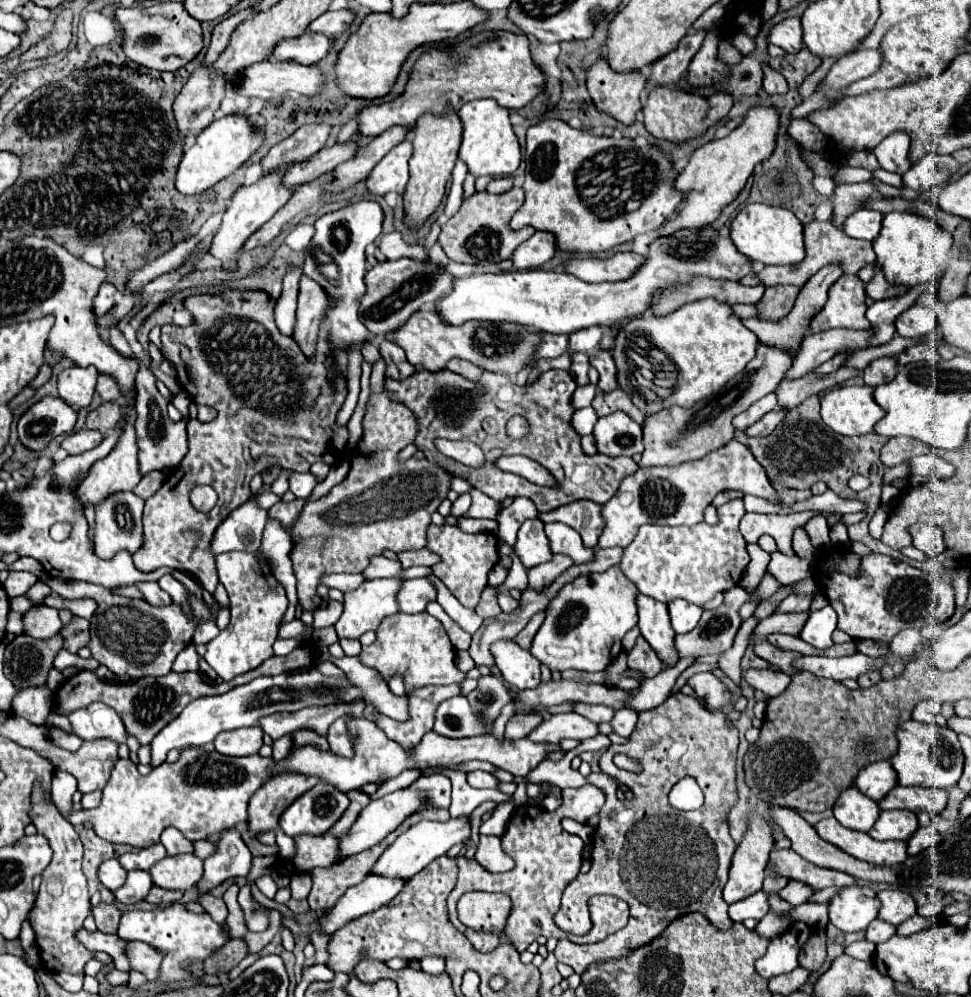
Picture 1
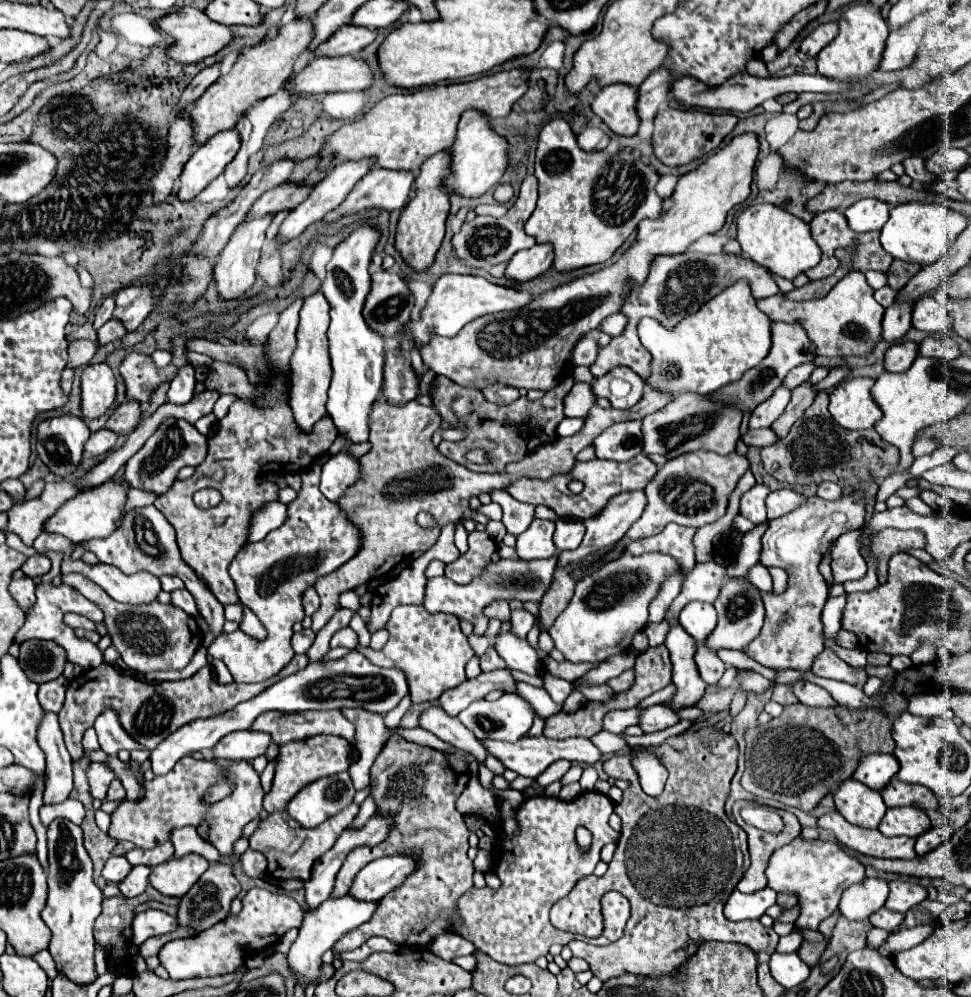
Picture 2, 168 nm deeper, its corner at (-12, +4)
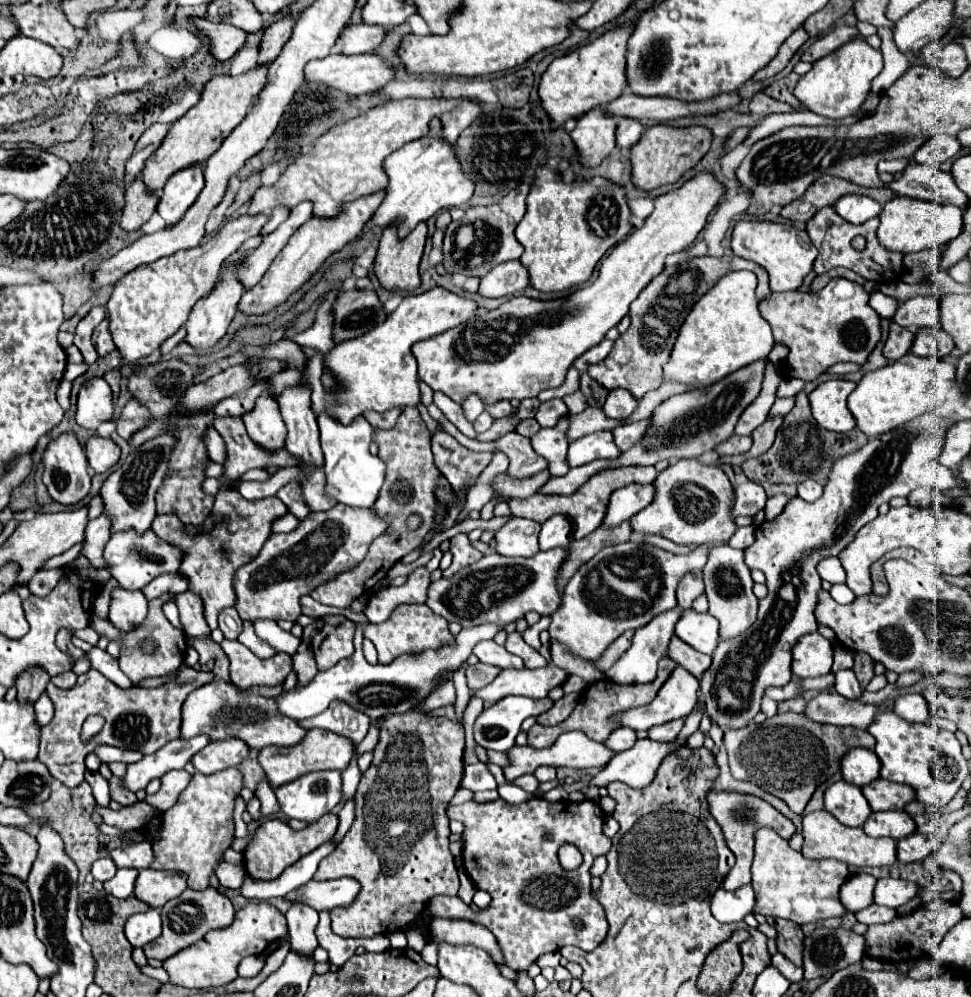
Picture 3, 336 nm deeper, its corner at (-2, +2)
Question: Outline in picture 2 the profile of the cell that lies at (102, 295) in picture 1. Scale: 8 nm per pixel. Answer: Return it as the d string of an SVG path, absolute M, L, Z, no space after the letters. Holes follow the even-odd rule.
M114 296L104 298L104 302L100 304L100 308L98 308L96 316L94 316L94 326L100 328L104 322L108 322L108 320L112 318L112 314L114 314L114 308L116 308L116 304L114 304Z

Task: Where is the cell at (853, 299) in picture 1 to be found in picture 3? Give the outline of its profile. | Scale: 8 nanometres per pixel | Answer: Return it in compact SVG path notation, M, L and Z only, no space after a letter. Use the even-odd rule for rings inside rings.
M836 280L818 292L772 294L768 300L760 302L760 314L772 326L776 342L790 348L786 358L786 374L790 378L810 382L836 362L864 364L880 342L880 316L868 304L870 294L856 284L856 292L850 298L838 298L834 294L834 286Z

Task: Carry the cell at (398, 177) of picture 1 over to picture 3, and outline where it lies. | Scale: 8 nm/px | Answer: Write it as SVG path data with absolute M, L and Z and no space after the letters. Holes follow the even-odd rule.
M382 190L378 194L350 202L350 206L342 208L338 218L310 218L306 222L306 226L302 226L302 230L298 230L298 234L294 234L294 238L290 238L288 246L282 248L278 258L274 258L274 262L272 262L270 270L264 274L264 278L252 290L244 292L244 296L238 302L238 310L246 316L258 316L258 314L268 314L276 306L286 302L294 292L298 292L320 270L320 266L326 262L328 256L342 250L348 242L352 242L360 234L362 226L366 224L366 218L370 218L370 214L374 214L374 206L378 206L378 198L382 198Z

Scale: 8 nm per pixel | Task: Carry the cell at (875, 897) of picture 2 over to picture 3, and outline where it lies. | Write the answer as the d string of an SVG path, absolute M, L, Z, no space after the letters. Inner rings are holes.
M854 874L850 876L842 888L840 888L840 902L844 904L844 908L852 914L856 914L858 910L864 910L866 906L870 906L872 894L874 894L874 886L876 886L876 878L870 874Z

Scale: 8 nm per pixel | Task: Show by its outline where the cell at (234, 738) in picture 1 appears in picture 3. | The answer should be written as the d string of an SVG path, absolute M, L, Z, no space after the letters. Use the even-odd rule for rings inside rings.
M226 740L226 742L212 742L206 748L202 748L198 754L194 754L192 764L202 774L214 774L232 766L238 766L248 756L248 746L238 740Z

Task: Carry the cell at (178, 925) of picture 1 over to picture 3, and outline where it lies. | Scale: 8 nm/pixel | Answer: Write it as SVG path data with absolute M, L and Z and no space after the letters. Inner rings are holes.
M152 908L152 910L144 912L144 914L134 914L134 916L130 916L130 918L126 920L124 932L126 932L128 942L130 942L134 948L152 942L152 940L158 938L158 934L162 932L160 910Z

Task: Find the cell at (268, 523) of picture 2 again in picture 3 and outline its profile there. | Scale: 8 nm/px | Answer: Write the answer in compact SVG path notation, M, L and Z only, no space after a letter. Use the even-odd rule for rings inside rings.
M286 514L274 522L274 532L292 532L298 526L298 522L300 522L298 518L294 518L292 514Z

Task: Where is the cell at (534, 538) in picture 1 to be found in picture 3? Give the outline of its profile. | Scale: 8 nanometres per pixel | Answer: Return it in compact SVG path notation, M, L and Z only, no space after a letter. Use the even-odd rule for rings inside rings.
M512 516L496 534L496 552L502 556L534 556L538 552L540 524Z

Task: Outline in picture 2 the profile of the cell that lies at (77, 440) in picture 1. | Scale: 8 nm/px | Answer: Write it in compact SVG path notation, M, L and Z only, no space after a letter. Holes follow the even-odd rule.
M102 428L102 430L94 432L94 434L90 434L90 438L88 438L88 442L86 442L84 450L86 450L88 454L92 454L92 456L106 454L108 450L112 450L112 448L114 448L116 438L118 438L118 436L116 436L112 430Z

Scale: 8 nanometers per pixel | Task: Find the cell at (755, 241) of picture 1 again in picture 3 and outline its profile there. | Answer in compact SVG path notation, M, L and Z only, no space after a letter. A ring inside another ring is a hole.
M738 222L732 232L732 252L744 260L752 260L764 266L770 274L772 292L798 290L818 256L818 248L804 230L776 222Z

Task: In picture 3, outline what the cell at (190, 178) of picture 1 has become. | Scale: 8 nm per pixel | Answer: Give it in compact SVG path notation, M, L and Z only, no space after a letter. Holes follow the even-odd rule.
M192 166L190 170L180 170L166 182L156 212L164 218L166 228L178 224L186 210L196 202L202 190L202 170L204 166Z

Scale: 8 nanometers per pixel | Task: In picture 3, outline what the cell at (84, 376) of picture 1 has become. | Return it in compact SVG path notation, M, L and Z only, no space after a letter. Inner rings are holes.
M104 378L88 380L78 394L76 422L82 428L96 430L102 422L108 422L112 418L114 418L114 402L110 386L106 384Z

